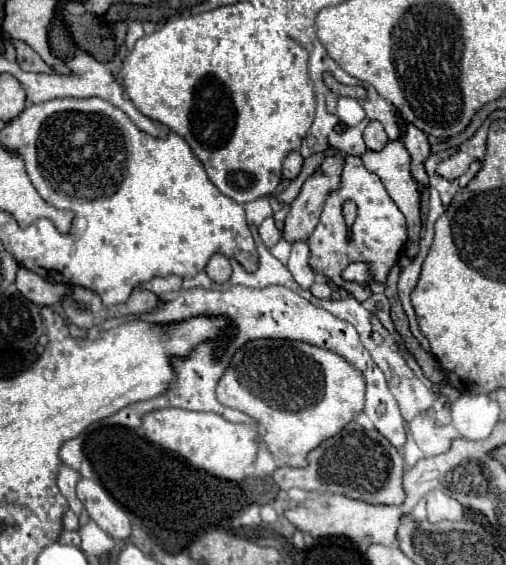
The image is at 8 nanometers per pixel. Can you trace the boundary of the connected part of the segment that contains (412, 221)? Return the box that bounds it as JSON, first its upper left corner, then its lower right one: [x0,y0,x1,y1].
[362,139,422,259]

